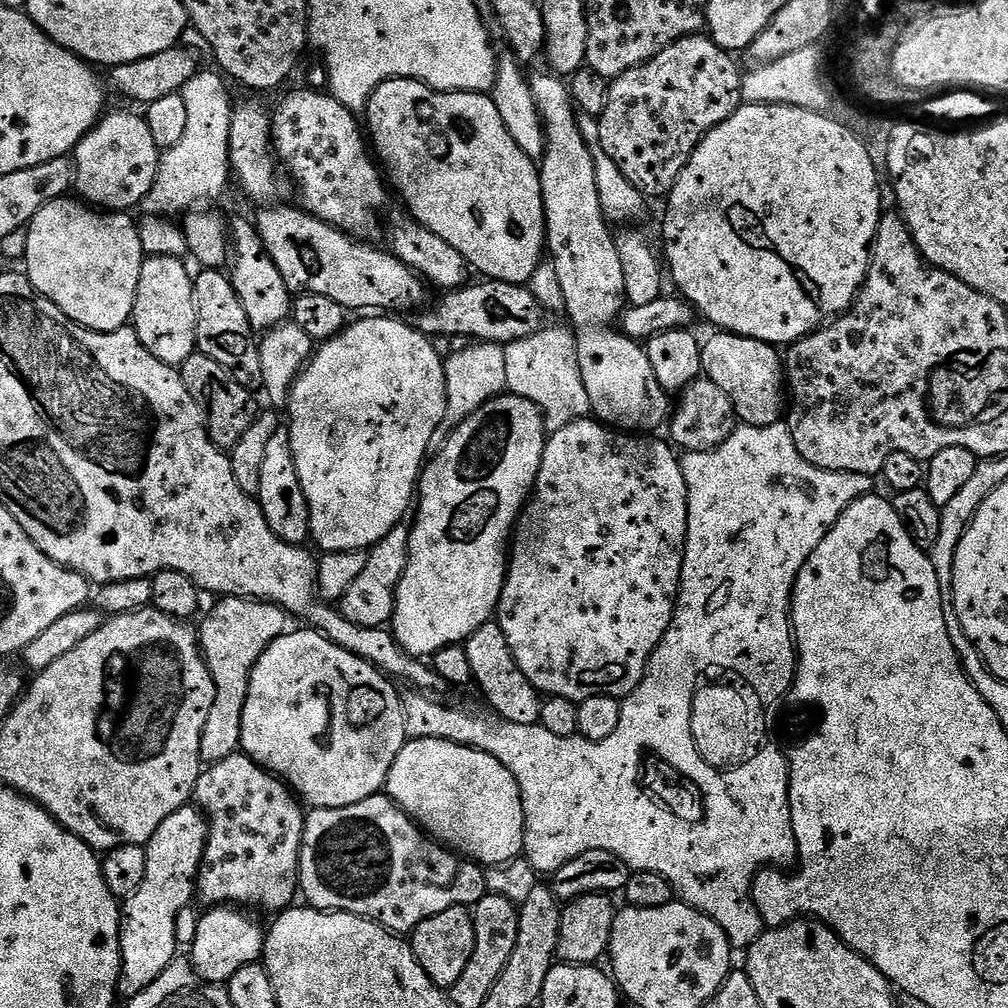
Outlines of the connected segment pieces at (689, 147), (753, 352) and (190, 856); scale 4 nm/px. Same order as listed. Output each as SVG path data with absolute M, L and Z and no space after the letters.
M693 34L678 38L645 64L626 70L626 74L617 76L609 83L606 108L598 118L600 145L606 158L612 159L614 166L626 174L626 182L630 182L630 186L637 188L645 198L667 197L700 139L739 110L742 103L742 71L736 60L733 53L714 43L711 36Z
M717 331L703 341L700 357L702 372L713 380L730 398L737 417L750 426L770 426L781 423L786 412L786 373L775 347L761 340L733 336L731 332Z
M185 806L174 810L174 814L170 814L149 838L144 848L146 878L122 904L118 989L121 997L142 994L142 990L146 990L146 986L177 959L176 916L183 914L192 896L194 900L196 877L200 874L208 833L208 818L203 811L195 806Z

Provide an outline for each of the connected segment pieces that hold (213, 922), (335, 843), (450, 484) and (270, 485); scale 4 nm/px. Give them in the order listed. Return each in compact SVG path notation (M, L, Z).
M212 906L196 924L190 963L205 984L227 985L241 968L257 963L264 954L265 929L259 928L247 911L236 906Z
M387 794L354 802L354 806L313 808L304 817L298 888L308 899L305 901L319 912L349 912L365 916L390 932L410 934L426 918L434 918L442 910L475 906L489 891L485 873L476 861L461 859L443 844L436 843Z
M501 394L492 400L487 400L482 406L478 406L466 422L462 422L452 431L446 446L442 446L440 452L435 453L425 463L423 472L420 473L418 485L418 503L414 508L416 521L410 524L410 542L408 543L408 565L400 579L400 585L396 591L396 609L392 612L390 631L396 637L396 641L404 647L404 651L417 658L431 658L446 646L451 644L463 644L482 626L487 620L497 615L500 606L500 595L504 589L504 580L508 576L508 562L510 559L510 541L514 536L514 529L521 512L524 511L535 487L536 479L542 466L544 457L544 445L546 443L546 425L544 415L532 402L521 396Z
M281 426L266 446L266 455L262 461L262 486L258 499L270 530L274 530L279 540L301 546L309 543L312 534L310 510L306 502L306 494L302 494L302 482L298 482L298 470L294 466L294 454L287 427Z

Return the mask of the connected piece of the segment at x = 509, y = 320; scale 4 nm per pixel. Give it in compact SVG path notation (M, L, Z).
M485 279L484 284L469 283L455 290L448 290L436 305L425 307L419 313L418 327L425 336L472 336L473 341L506 345L526 338L545 327L546 310L536 301L534 294L523 284Z

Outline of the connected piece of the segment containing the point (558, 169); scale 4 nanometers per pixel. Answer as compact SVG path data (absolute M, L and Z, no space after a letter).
M543 71L530 76L530 83L536 112L540 115L540 123L544 129L542 159L538 167L544 195L544 224L548 228L546 252L554 270L558 270L558 282L562 286L564 299L563 311L568 312L569 318L572 319L571 327L580 328L580 332L575 333L575 338L582 386L586 386L586 398L590 398L591 415L595 419L628 434L652 434L657 431L655 428L660 428L663 424L665 427L669 419L669 397L660 387L658 378L654 378L654 366L650 366L647 351L637 341L631 340L629 336L613 327L626 307L624 298L626 278L622 274L622 258L618 258L618 246L613 229L609 221L604 219L602 202L598 198L598 186L594 178L594 158L580 133L580 121L574 111L568 85L551 71Z

